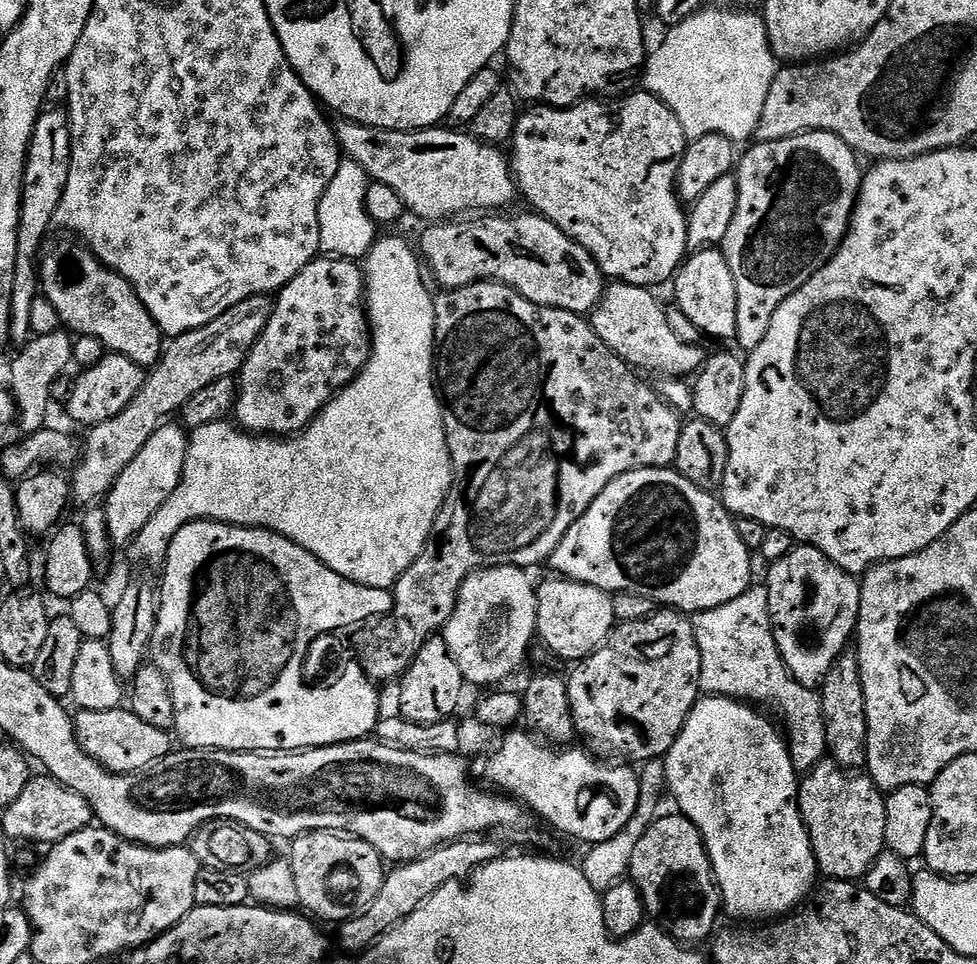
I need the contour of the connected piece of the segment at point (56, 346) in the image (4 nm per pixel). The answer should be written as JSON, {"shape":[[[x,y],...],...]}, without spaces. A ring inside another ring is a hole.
{"shape":[[[61,328],[50,334],[31,337],[19,350],[21,352],[10,368],[8,386],[17,406],[17,425],[20,424],[21,433],[28,435],[40,431],[47,423],[46,412],[52,402],[53,383],[65,375],[72,364],[73,337]]]}

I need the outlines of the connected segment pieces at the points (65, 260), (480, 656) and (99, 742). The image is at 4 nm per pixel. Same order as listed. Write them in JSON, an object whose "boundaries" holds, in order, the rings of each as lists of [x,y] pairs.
{"boundaries":[[[[72,238],[64,239],[68,240],[54,245],[49,252],[47,249],[38,264],[39,291],[57,310],[61,325],[81,336],[98,338],[98,342],[102,342],[109,353],[130,358],[130,362],[140,365],[145,370],[151,369],[162,355],[162,333],[154,318],[150,318],[150,310],[142,306],[130,282],[126,282],[117,272],[107,268],[83,243]]],[[[499,564],[496,568],[479,568],[476,572],[469,573],[468,577],[462,582],[460,591],[456,593],[456,605],[454,606],[454,614],[448,619],[447,624],[442,629],[442,635],[446,646],[450,650],[450,658],[454,658],[454,662],[458,662],[458,670],[462,670],[465,681],[469,685],[472,684],[488,684],[484,686],[496,686],[499,680],[504,680],[520,663],[524,660],[524,655],[528,652],[528,646],[536,636],[536,615],[538,614],[538,606],[536,605],[537,585],[532,584],[532,580],[528,577],[529,573],[523,568],[515,568],[512,564]]],[[[124,706],[114,710],[77,711],[74,723],[78,746],[82,746],[90,758],[111,772],[137,772],[148,768],[154,762],[166,758],[174,748],[173,737],[165,729],[142,722],[138,714]]]]}

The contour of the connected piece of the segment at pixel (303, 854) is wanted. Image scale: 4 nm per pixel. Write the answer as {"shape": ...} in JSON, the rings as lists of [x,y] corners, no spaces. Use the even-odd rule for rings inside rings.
{"shape":[[[317,830],[317,832],[304,832],[295,837],[291,844],[290,859],[294,870],[294,883],[300,899],[299,907],[305,913],[315,917],[317,921],[343,922],[352,916],[357,916],[363,908],[372,905],[378,890],[382,890],[382,882],[386,875],[386,861],[378,854],[378,850],[374,850],[374,846],[370,846],[370,842],[359,840],[357,836],[345,836],[343,832]]]}

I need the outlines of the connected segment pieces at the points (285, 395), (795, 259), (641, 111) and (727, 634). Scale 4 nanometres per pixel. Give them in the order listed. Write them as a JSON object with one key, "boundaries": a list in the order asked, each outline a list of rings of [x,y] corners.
{"boundaries":[[[[343,258],[311,260],[280,289],[268,325],[240,368],[235,423],[245,432],[266,436],[303,432],[332,397],[364,369],[371,351],[361,265]]],[[[800,132],[796,136],[787,136],[774,142],[765,140],[753,143],[748,153],[741,155],[738,160],[738,167],[734,175],[738,186],[738,210],[734,210],[734,222],[730,222],[730,230],[726,230],[726,238],[722,245],[722,251],[729,263],[730,270],[734,274],[734,283],[737,287],[738,310],[736,311],[736,334],[735,343],[740,343],[744,347],[745,353],[750,353],[766,338],[766,330],[770,330],[770,322],[774,310],[790,298],[790,294],[797,292],[823,264],[828,264],[832,260],[832,255],[840,248],[840,244],[846,238],[848,228],[852,224],[852,211],[856,209],[856,199],[860,193],[860,182],[862,179],[861,161],[857,153],[852,151],[852,147],[842,138],[838,138],[833,132]]],[[[639,90],[633,96],[624,96],[621,100],[612,100],[609,104],[599,104],[599,99],[588,98],[571,108],[549,108],[547,106],[532,106],[529,112],[521,111],[516,121],[516,129],[510,141],[510,163],[512,174],[521,197],[528,199],[528,204],[533,213],[554,222],[562,234],[566,234],[578,246],[582,246],[595,259],[605,277],[622,284],[633,284],[639,288],[655,289],[655,284],[664,284],[673,279],[680,271],[681,265],[689,255],[688,247],[688,217],[685,205],[676,194],[676,179],[678,166],[682,162],[685,150],[690,143],[682,130],[682,122],[678,122],[676,115],[651,92]]],[[[753,586],[747,588],[741,596],[726,602],[724,606],[695,613],[691,617],[691,622],[702,658],[702,670],[700,671],[701,693],[710,696],[730,696],[733,700],[751,702],[756,706],[769,704],[770,707],[777,708],[780,711],[781,718],[784,719],[782,728],[786,733],[788,749],[792,755],[797,773],[807,774],[811,772],[821,760],[825,759],[828,751],[820,693],[816,688],[807,688],[790,674],[790,670],[778,650],[778,642],[774,642],[767,587]]]]}

